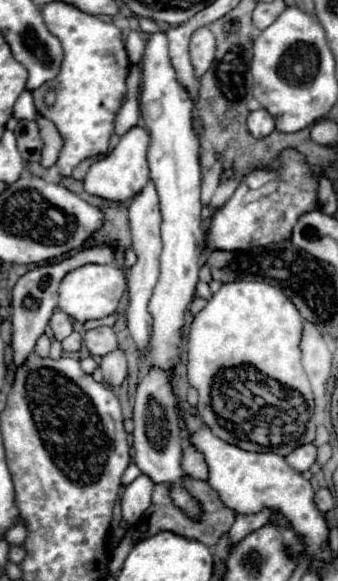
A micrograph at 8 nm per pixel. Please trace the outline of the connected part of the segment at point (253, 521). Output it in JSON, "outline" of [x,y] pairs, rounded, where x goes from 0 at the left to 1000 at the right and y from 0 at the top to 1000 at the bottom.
{"outline":[[[778,876],[766,883],[737,883],[737,886],[701,886],[689,907],[678,910],[678,938],[701,938],[725,921],[778,907],[796,897],[796,890],[802,890],[796,876]]]}

